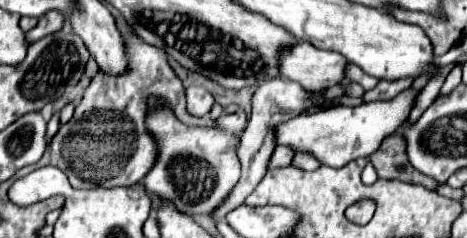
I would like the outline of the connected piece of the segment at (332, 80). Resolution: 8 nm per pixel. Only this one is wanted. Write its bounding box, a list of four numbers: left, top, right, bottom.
[281,42,347,92]

